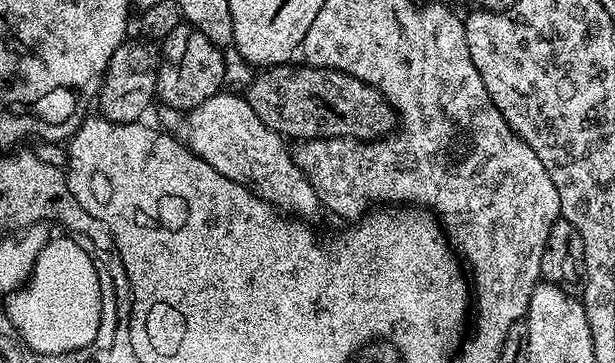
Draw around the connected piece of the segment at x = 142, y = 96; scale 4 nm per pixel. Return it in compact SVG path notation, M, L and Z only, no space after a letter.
M125 39L124 43L114 50L110 62L104 71L104 79L100 81L100 91L98 93L99 115L110 122L119 124L135 124L141 119L140 116L148 107L152 100L157 99L156 95L156 75L160 65L160 53L157 45L152 42L145 42L143 39Z

